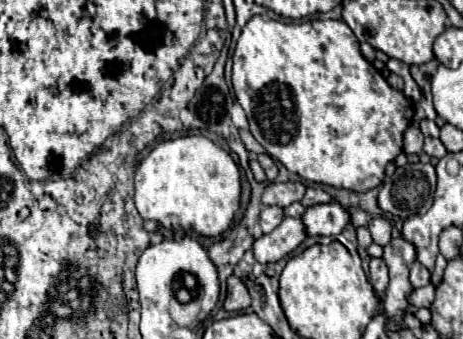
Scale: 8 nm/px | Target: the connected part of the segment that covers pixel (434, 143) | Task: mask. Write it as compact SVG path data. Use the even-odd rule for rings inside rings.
M425 138L425 154L429 154L429 156L435 156L435 158L441 158L441 156L445 156L447 154L447 150L445 150L445 146L443 146L443 142L439 140L439 138Z

